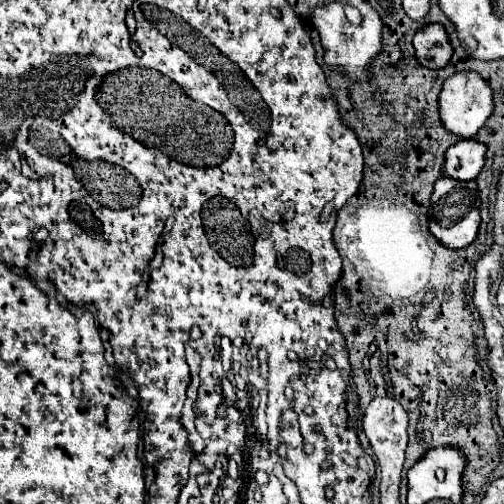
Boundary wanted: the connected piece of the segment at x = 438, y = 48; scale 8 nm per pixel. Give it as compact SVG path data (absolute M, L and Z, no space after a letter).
M429 23L423 29L419 29L413 37L413 47L419 63L429 69L445 67L453 55L449 35L439 23Z

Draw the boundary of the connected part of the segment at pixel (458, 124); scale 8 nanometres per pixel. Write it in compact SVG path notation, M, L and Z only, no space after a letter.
M457 71L443 83L439 95L439 107L445 127L455 135L461 135L463 139L471 139L493 115L493 89L477 71Z

